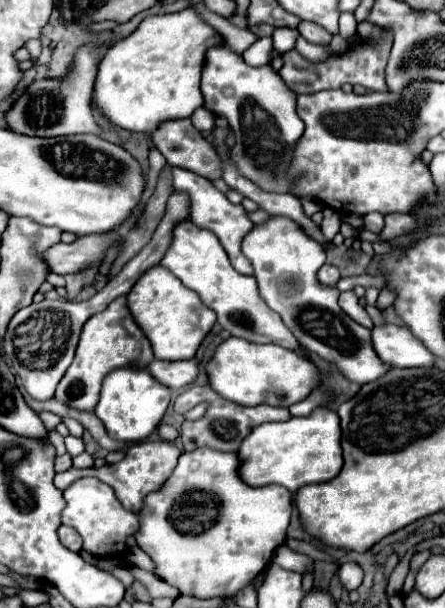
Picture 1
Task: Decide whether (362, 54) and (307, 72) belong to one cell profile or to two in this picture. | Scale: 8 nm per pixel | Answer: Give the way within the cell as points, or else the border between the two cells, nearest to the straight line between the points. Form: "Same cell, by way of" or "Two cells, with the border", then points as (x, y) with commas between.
Same cell, by way of (336, 63)

